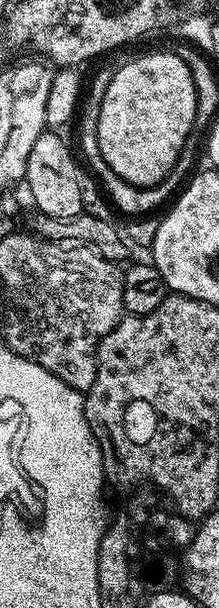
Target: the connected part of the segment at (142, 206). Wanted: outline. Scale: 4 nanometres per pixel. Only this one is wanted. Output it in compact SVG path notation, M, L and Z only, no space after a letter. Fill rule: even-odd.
M112 66L101 67L94 73L93 80L91 80L90 83L88 80L87 86L83 91L83 98L80 100L79 118L76 120L75 126L77 125L77 135L81 138L81 151L85 154L86 165L84 163L84 166L88 168L94 179L100 184L105 198L118 212L121 210L122 213L125 214L125 217L145 217L150 213L156 212L153 211L156 207L162 206L161 208L164 208L166 204L170 202L174 192L186 182L187 176L194 170L194 168L192 169L192 146L185 146L181 151L181 156L175 161L171 173L167 173L167 177L162 183L157 183L153 187L137 187L134 183L123 181L123 177L119 177L119 173L115 173L115 169L111 169L111 165L107 165L107 161L103 161L103 157L99 153L99 145L97 144L97 122L99 121L101 98L103 97L103 93L107 93L107 85L111 85L113 72L114 68Z

